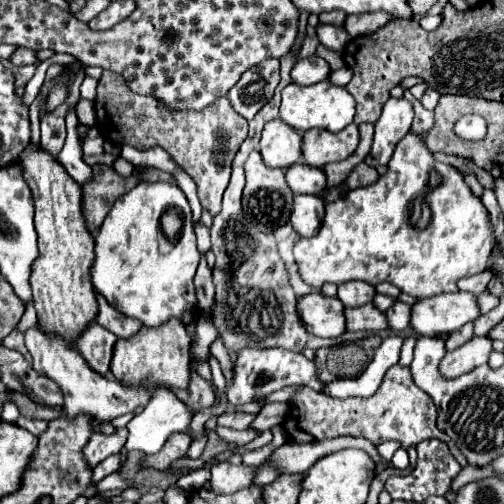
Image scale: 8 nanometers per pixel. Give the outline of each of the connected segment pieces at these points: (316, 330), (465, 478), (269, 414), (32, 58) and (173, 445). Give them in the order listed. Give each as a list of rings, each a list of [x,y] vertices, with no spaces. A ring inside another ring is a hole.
[[[306,294],[298,298],[298,314],[312,336],[336,338],[346,330],[344,304],[324,294]]]
[[[466,466],[460,470],[460,474],[450,482],[450,492],[456,492],[462,484],[468,484],[470,480],[478,480],[478,478],[488,478],[488,476],[494,476],[496,472],[490,468],[490,466],[484,466],[484,468],[474,468],[474,466]]]
[[[266,404],[262,408],[262,412],[254,418],[254,424],[250,424],[250,428],[258,430],[258,432],[264,432],[280,422],[286,420],[286,412],[288,412],[288,406],[286,404]]]
[[[18,48],[10,60],[12,60],[12,64],[16,64],[16,66],[20,66],[20,64],[38,64],[36,52],[32,52],[32,50],[28,50],[28,48]]]
[[[176,432],[168,438],[168,442],[164,444],[164,448],[154,454],[154,456],[146,456],[146,464],[150,468],[156,468],[156,470],[166,470],[174,460],[182,458],[188,448],[192,444],[192,436],[186,434],[186,432]]]

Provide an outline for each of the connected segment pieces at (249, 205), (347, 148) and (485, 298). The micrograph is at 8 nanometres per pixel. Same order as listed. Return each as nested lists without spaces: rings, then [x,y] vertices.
[[[254,150],[248,156],[248,160],[244,164],[244,172],[246,172],[246,186],[244,186],[244,194],[242,194],[242,214],[260,232],[270,234],[272,230],[276,230],[278,226],[284,226],[288,222],[290,212],[292,212],[294,192],[288,188],[288,184],[284,180],[284,170],[268,168],[262,162],[258,150]]]
[[[348,124],[342,132],[332,134],[328,130],[306,130],[302,136],[302,160],[308,166],[322,168],[330,162],[346,160],[358,146],[358,126]]]
[[[480,294],[478,296],[478,306],[480,306],[482,314],[488,314],[492,308],[496,308],[496,304],[498,304],[498,298],[492,294]]]

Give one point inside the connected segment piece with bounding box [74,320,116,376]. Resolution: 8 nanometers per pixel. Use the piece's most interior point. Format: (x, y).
(94, 344)

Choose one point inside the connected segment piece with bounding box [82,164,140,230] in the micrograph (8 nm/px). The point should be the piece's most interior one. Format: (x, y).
(99, 196)

